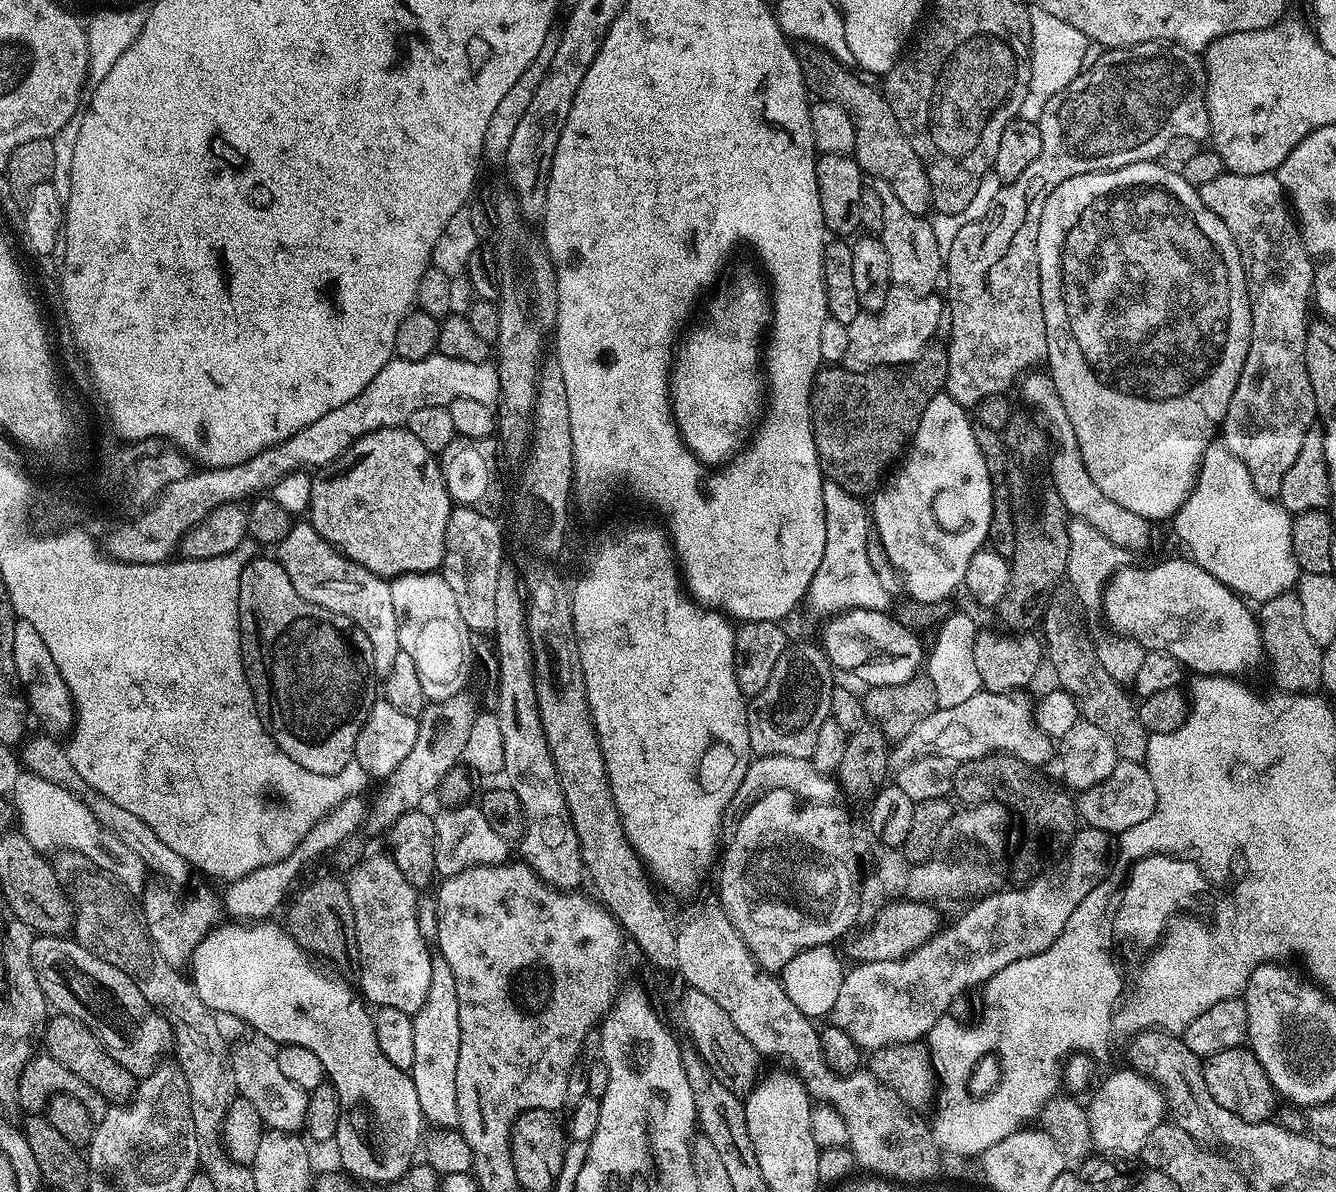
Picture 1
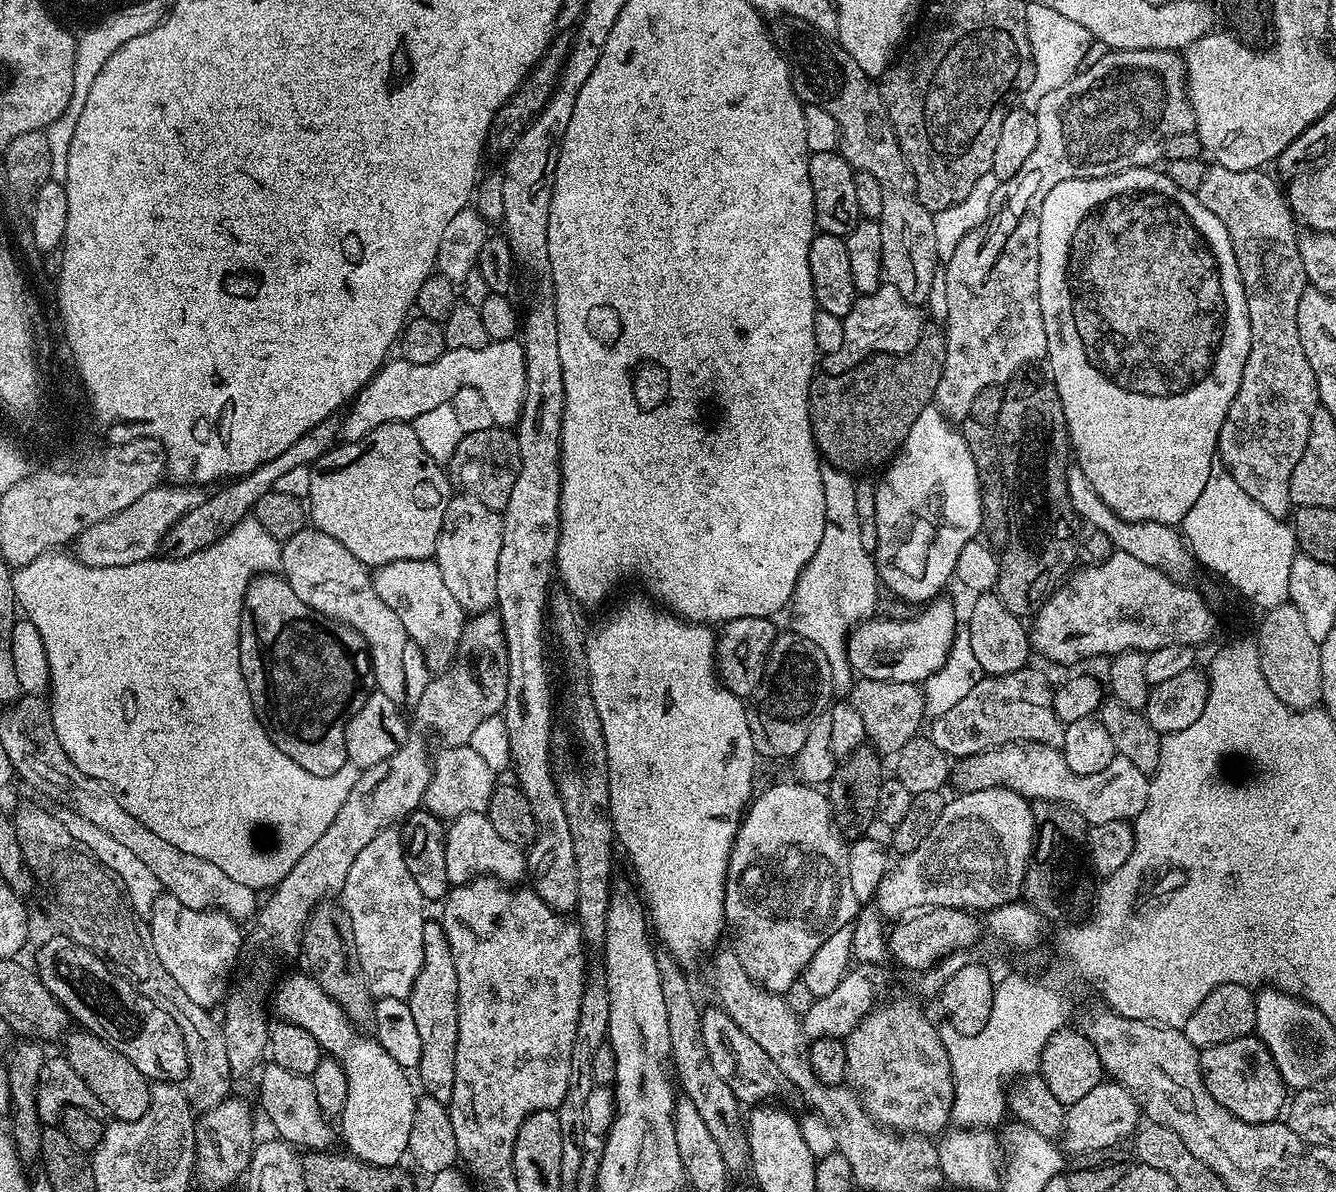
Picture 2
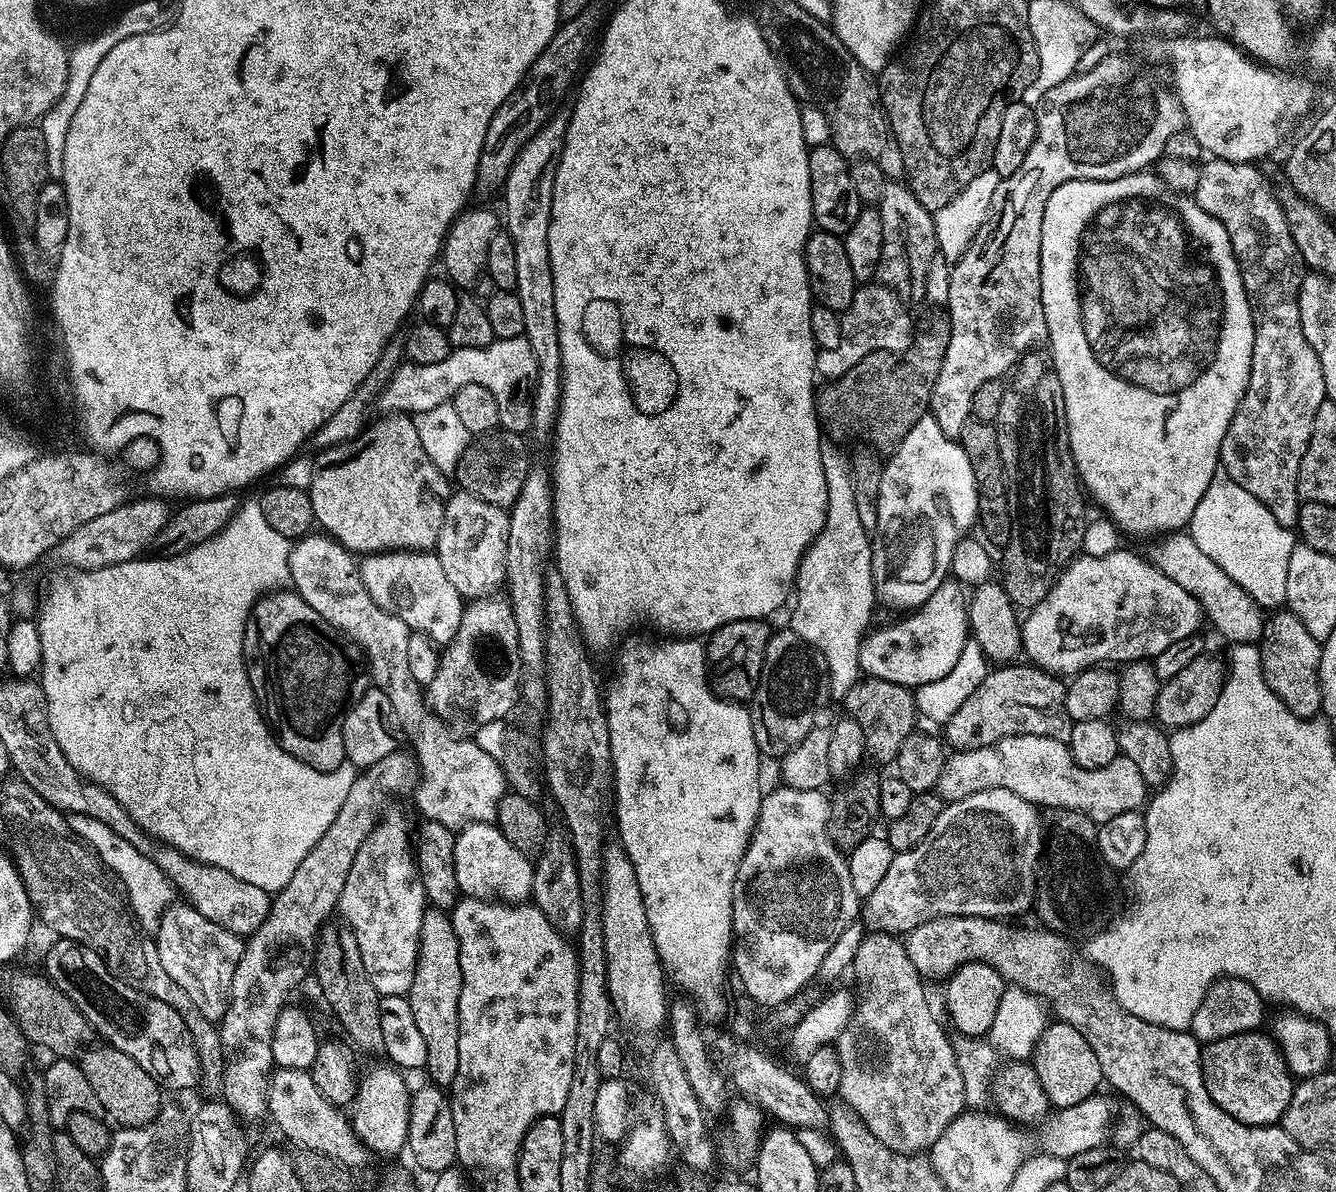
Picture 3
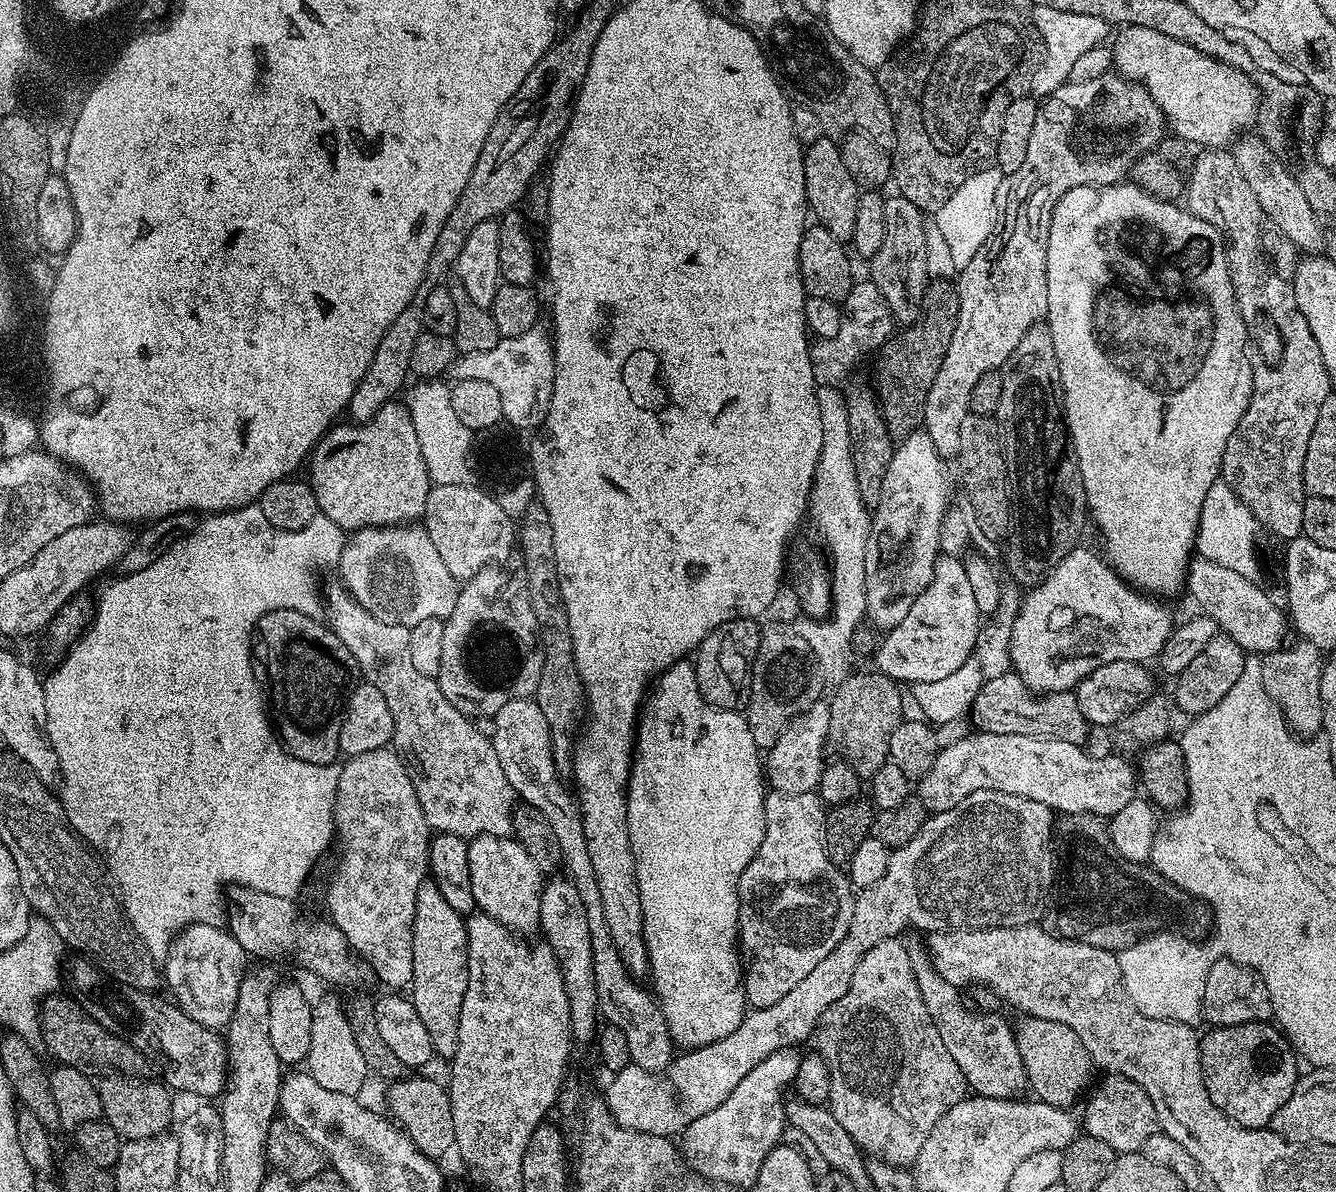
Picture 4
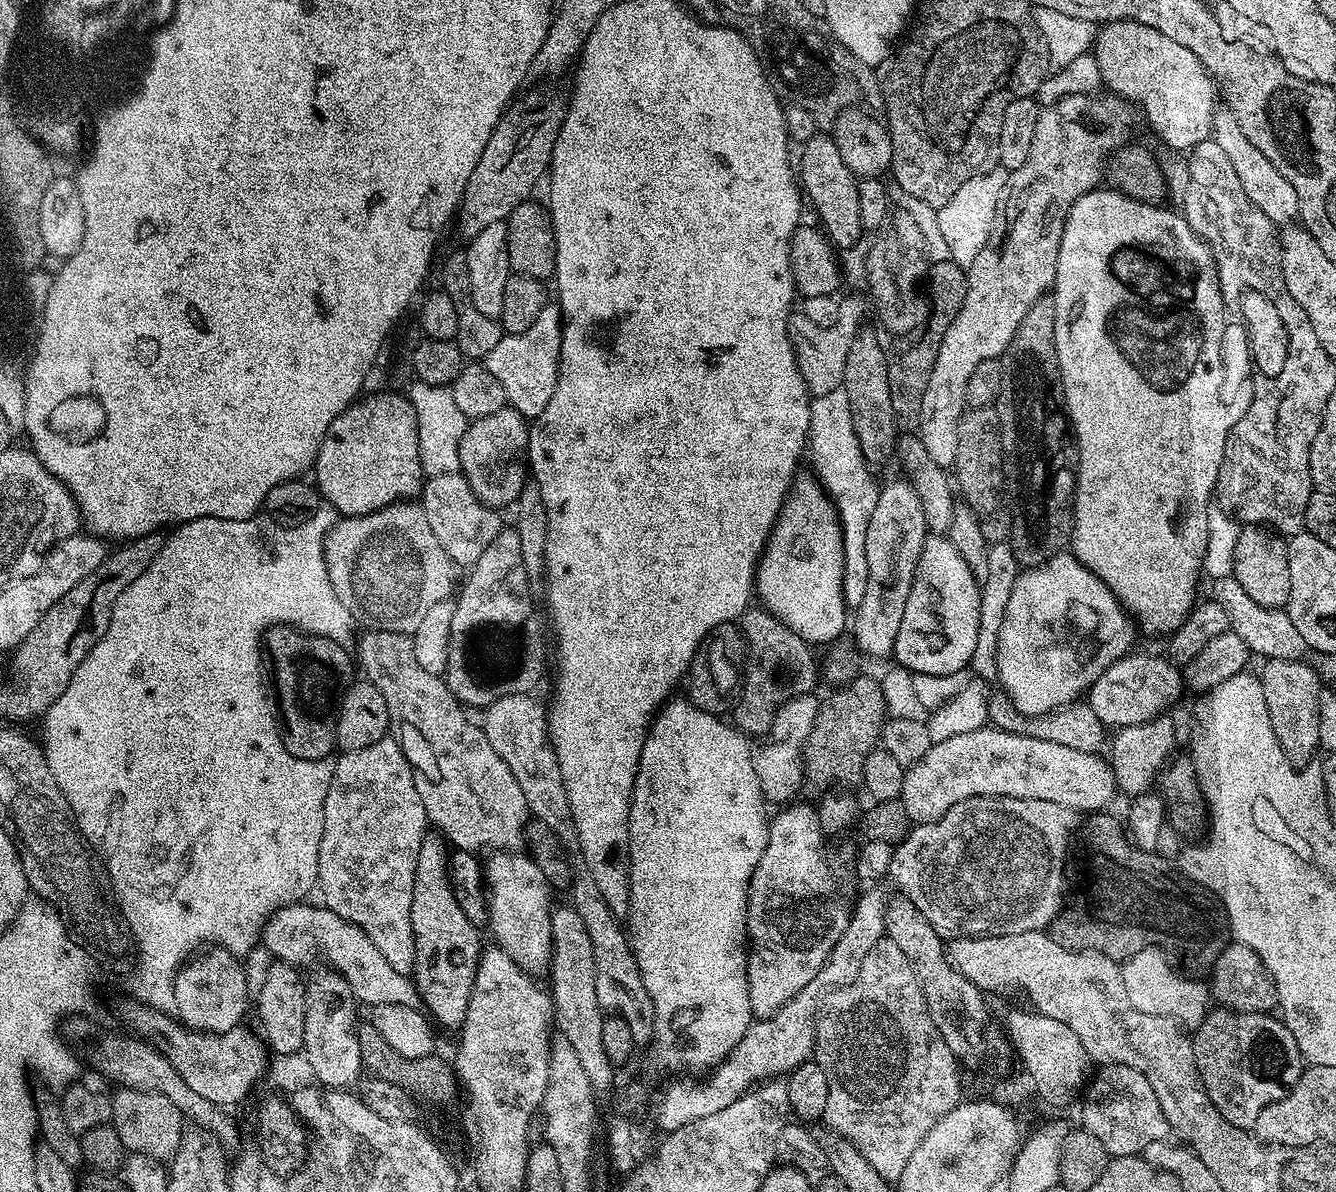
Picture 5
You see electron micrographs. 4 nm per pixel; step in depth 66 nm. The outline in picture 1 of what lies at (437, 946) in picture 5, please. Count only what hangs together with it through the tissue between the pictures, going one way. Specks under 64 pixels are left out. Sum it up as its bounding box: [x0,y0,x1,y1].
[410,954,460,1128]

